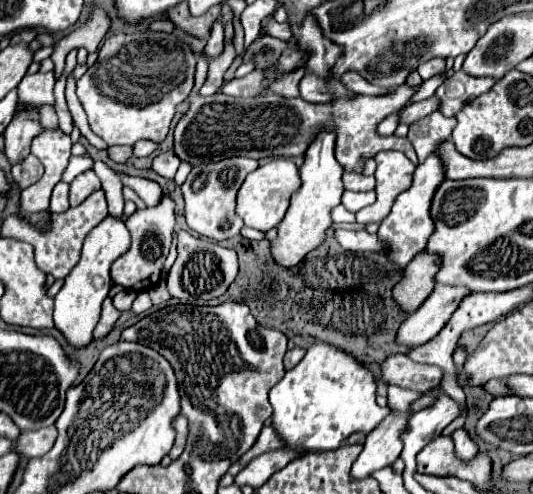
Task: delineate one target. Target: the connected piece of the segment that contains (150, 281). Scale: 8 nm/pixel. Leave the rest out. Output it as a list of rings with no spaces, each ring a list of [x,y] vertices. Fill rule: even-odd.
[[[164,193],[156,207],[136,209],[132,215],[126,217],[126,227],[130,231],[132,245],[120,259],[116,259],[116,263],[112,263],[110,275],[116,285],[122,285],[130,291],[148,291],[160,281],[160,267],[168,257],[172,245],[172,231],[176,227],[174,209],[176,209],[174,199]]]

